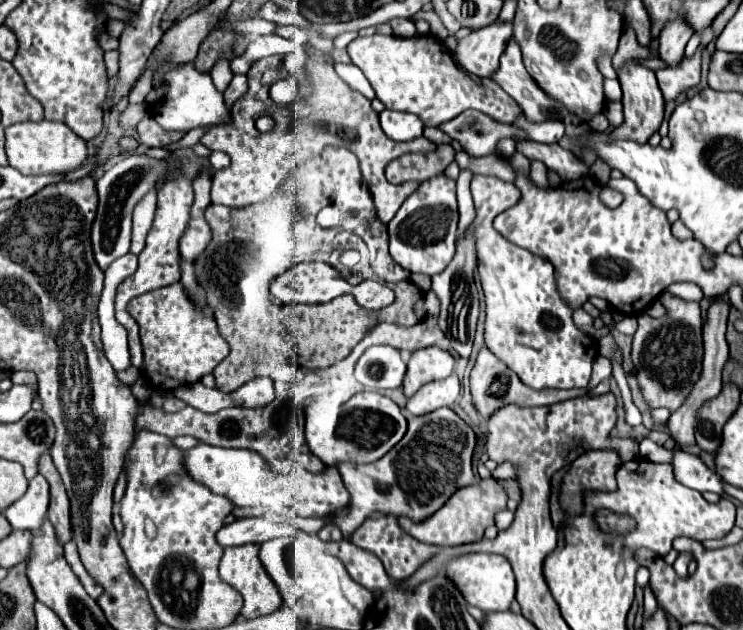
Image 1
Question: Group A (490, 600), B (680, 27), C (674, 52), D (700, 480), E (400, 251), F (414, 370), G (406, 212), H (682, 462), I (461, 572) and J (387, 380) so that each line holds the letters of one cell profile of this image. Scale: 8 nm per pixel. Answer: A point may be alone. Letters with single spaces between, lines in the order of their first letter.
A I
B C
D H
E G
F
J

